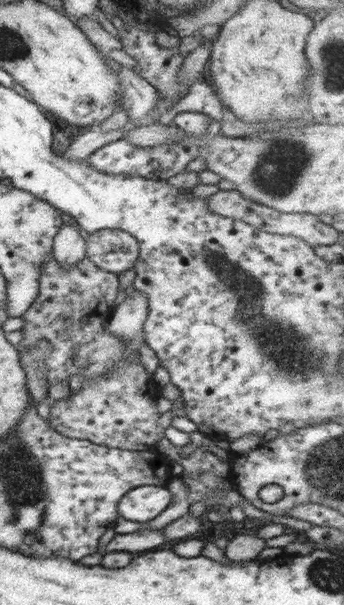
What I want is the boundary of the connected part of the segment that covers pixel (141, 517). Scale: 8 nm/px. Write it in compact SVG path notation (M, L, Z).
M137 486L118 501L118 515L132 522L148 523L162 514L172 500L173 495L166 486Z

